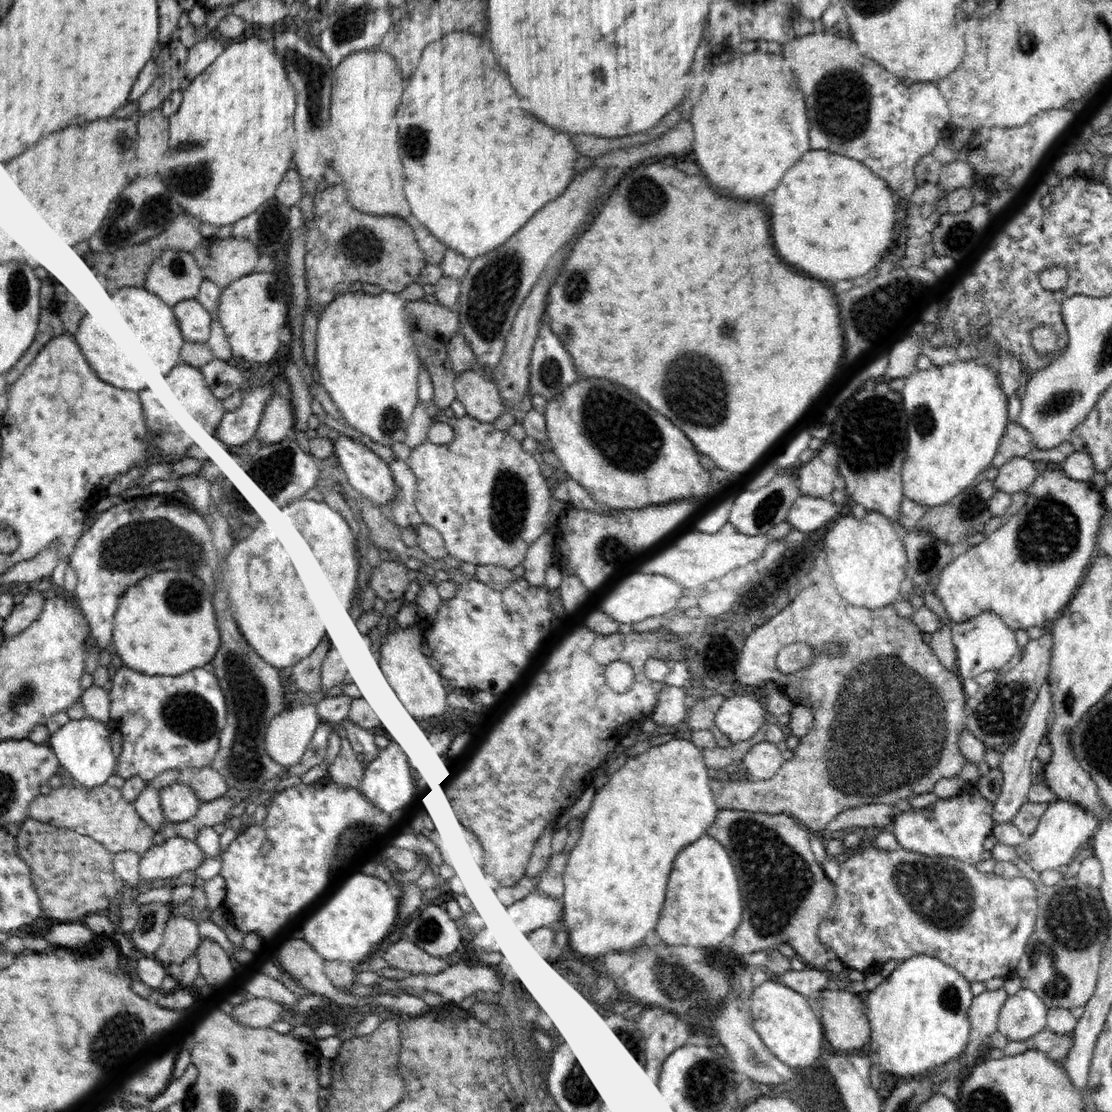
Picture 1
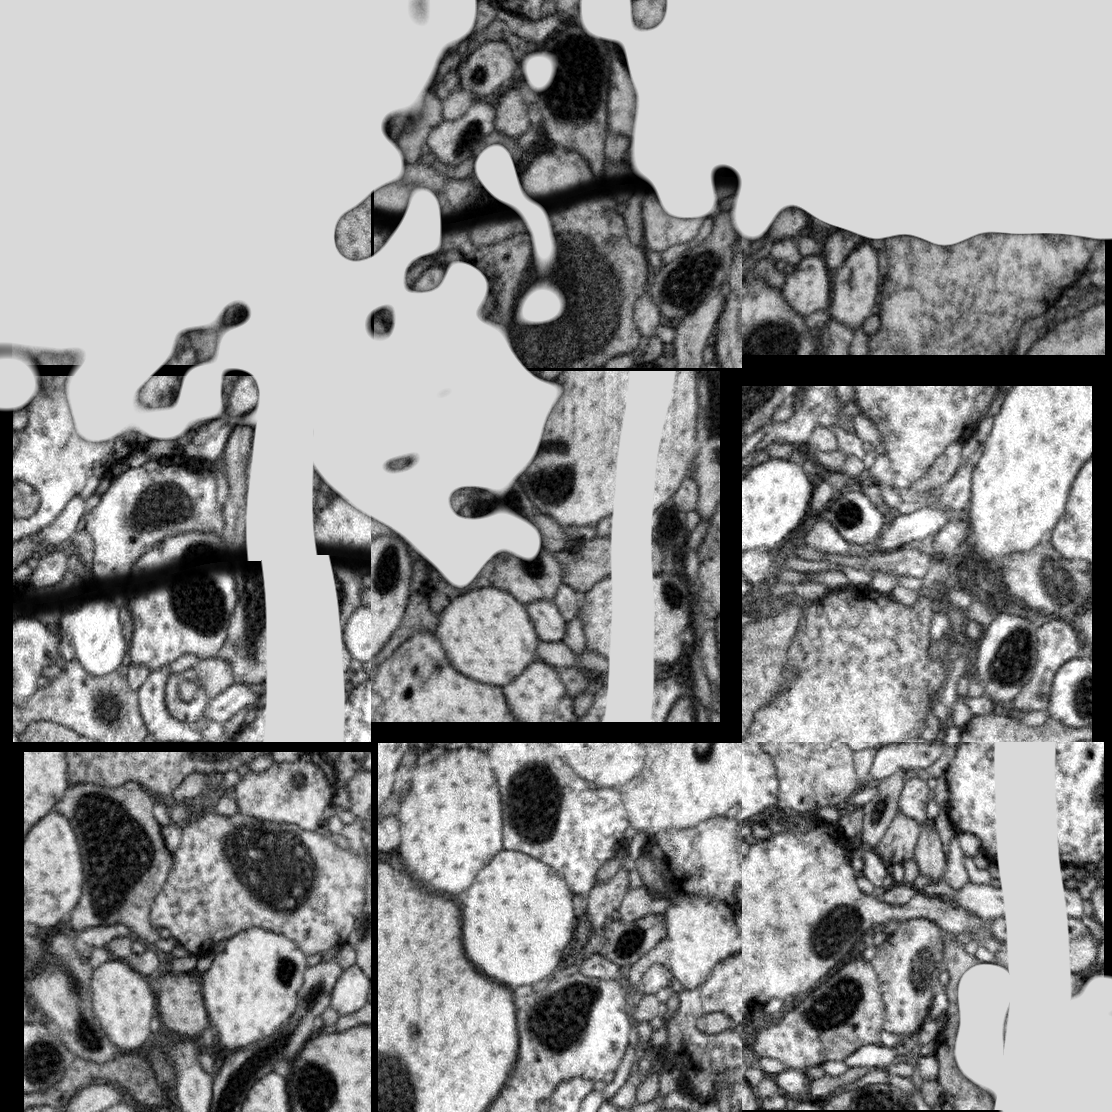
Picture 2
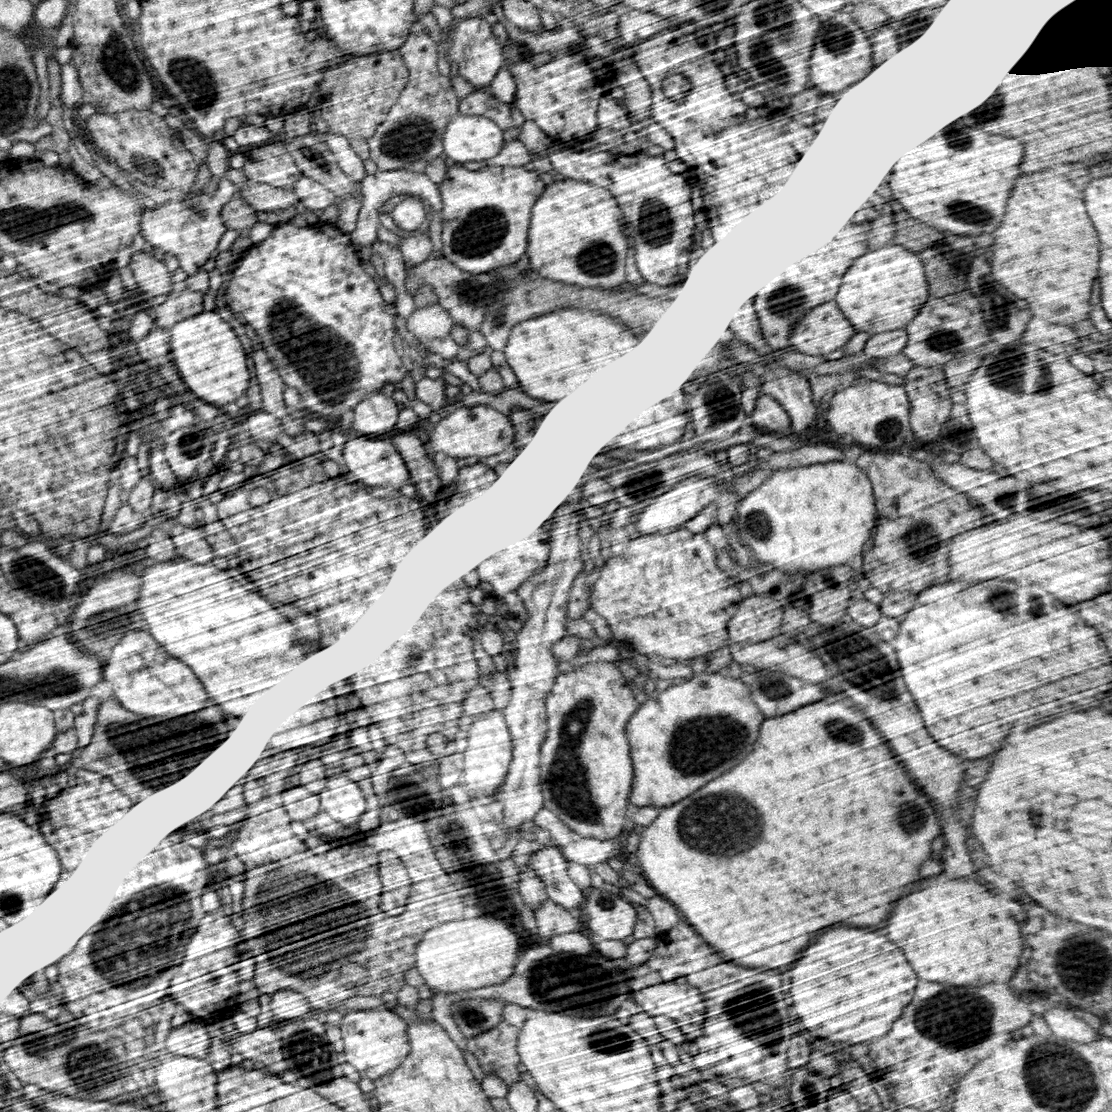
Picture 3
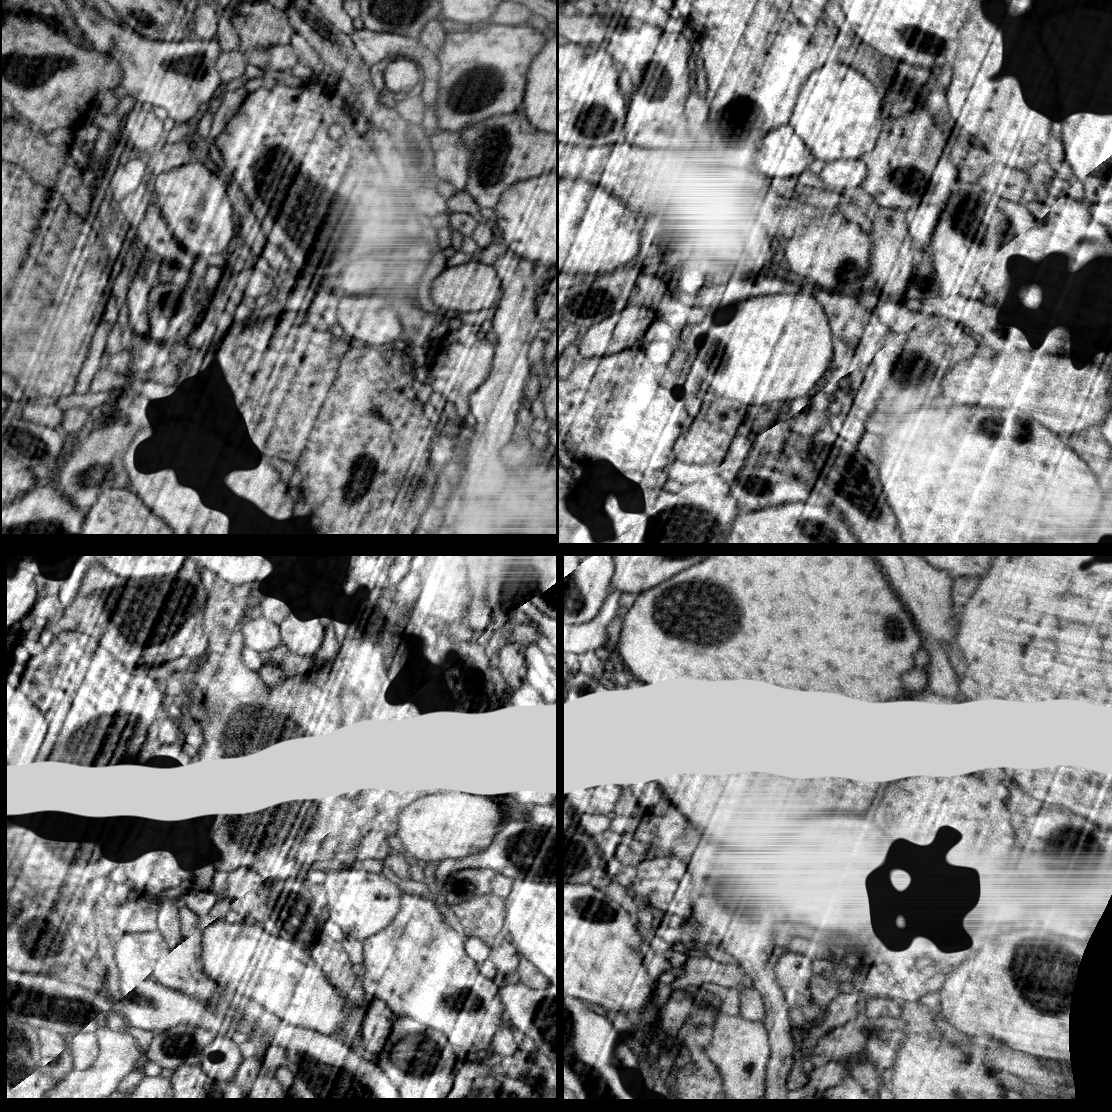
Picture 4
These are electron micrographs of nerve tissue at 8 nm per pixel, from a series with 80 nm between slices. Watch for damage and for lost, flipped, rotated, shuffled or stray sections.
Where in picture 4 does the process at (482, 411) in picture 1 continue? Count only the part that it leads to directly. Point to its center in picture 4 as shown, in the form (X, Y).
(704, 442)

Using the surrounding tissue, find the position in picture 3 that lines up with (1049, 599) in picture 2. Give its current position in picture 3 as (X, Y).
(79, 617)

